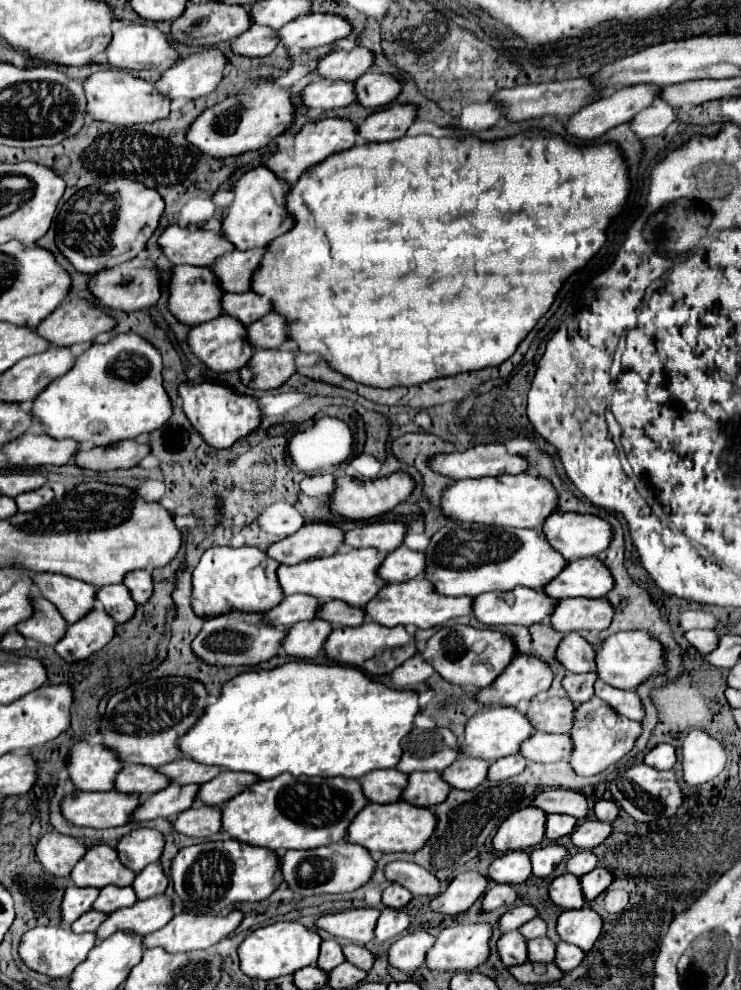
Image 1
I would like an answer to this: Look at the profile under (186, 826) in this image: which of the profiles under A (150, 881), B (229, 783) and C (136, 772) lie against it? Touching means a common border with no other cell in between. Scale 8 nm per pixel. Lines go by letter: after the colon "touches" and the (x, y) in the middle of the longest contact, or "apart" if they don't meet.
A: apart
B: touches (209, 804)
C: apart

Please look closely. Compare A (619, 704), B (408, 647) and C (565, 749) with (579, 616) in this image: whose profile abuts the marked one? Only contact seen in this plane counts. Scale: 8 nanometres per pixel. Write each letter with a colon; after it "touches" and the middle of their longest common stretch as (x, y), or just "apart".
A: apart
B: apart
C: apart

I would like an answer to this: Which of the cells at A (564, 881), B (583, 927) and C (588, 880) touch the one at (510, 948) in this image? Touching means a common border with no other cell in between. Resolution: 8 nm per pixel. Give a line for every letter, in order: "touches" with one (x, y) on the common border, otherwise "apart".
A: apart
B: apart
C: apart

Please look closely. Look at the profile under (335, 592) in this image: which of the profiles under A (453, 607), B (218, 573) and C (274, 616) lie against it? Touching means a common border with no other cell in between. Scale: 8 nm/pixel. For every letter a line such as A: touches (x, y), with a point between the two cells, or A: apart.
A: touches (376, 594)
B: touches (279, 581)
C: touches (307, 594)

